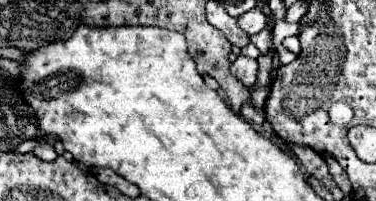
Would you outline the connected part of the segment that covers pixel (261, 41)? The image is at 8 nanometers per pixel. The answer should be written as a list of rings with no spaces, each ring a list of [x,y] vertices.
[[[263,29],[258,34],[250,37],[250,41],[259,48],[262,54],[265,54],[268,52],[271,44],[271,35],[267,29]]]

